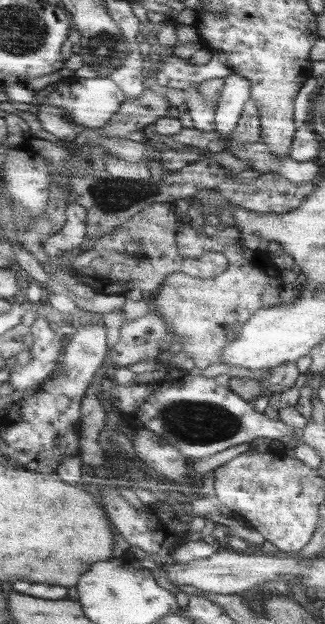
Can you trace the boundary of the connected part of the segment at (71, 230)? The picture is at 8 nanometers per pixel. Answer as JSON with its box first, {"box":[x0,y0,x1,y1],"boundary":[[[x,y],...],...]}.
{"box":[44,203,84,257],"boundary":[[[78,203],[68,207],[68,223],[64,229],[44,241],[44,249],[48,257],[58,257],[70,251],[76,251],[84,241],[84,227],[82,225],[82,211],[78,211]]]}

